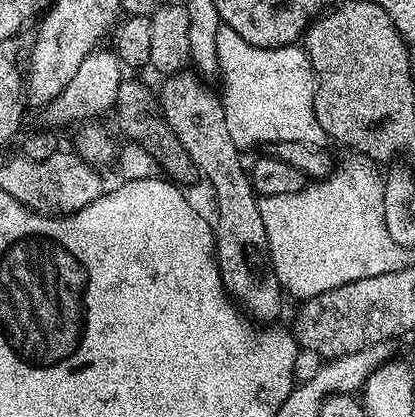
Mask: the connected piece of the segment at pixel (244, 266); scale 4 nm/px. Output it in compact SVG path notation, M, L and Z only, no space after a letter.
M179 72L171 74L165 79L162 86L162 94L157 95L158 105L162 112L162 118L176 132L176 140L184 144L188 156L192 156L192 164L196 164L199 175L210 181L214 189L214 202L218 205L218 219L213 219L214 232L214 258L218 262L218 271L222 277L222 285L226 287L227 294L236 300L237 305L251 319L262 324L270 324L282 310L282 297L284 291L278 278L274 275L274 265L270 263L270 245L264 228L264 220L260 216L259 195L254 193L254 185L250 183L250 175L247 167L242 167L242 158L238 155L240 146L233 142L231 133L225 124L225 108L222 106L221 97L209 94L203 79L194 72Z

